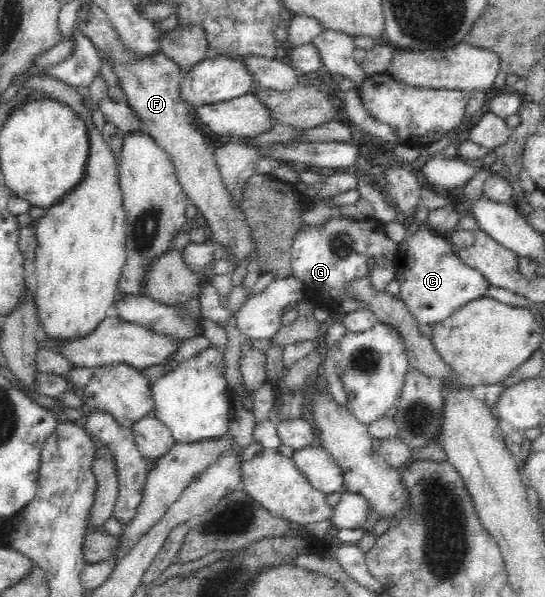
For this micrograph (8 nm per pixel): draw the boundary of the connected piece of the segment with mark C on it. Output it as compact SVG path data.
M426 225L413 227L407 238L399 243L395 259L396 280L400 282L398 297L407 305L420 325L426 324L431 328L438 321L450 317L462 305L486 295L486 288L489 286L487 280L474 267L465 265L458 258L458 254L454 254L455 251L456 248L448 240L447 235L432 232Z

